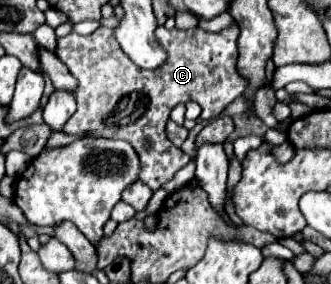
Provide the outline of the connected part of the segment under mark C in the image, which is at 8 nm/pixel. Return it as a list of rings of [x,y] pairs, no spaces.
[[[230,26],[222,32],[206,32],[202,28],[190,28],[190,30],[180,30],[180,28],[156,28],[156,38],[162,44],[162,48],[168,54],[168,60],[158,66],[156,70],[142,70],[138,68],[124,50],[120,50],[120,44],[112,38],[110,28],[98,28],[96,32],[88,36],[80,34],[68,34],[64,38],[58,38],[56,42],[56,56],[68,66],[70,74],[78,80],[78,86],[74,90],[74,96],[78,100],[78,110],[70,116],[70,120],[64,124],[66,134],[82,134],[90,132],[94,136],[104,136],[104,138],[122,138],[128,140],[134,150],[140,154],[140,162],[144,162],[144,170],[140,172],[140,180],[148,184],[154,192],[162,188],[172,176],[184,168],[190,162],[190,156],[181,149],[175,147],[164,132],[166,120],[172,112],[172,108],[180,102],[198,102],[202,106],[202,118],[216,118],[222,114],[222,110],[238,98],[248,82],[244,76],[238,72],[238,36],[240,30],[236,26]]]

